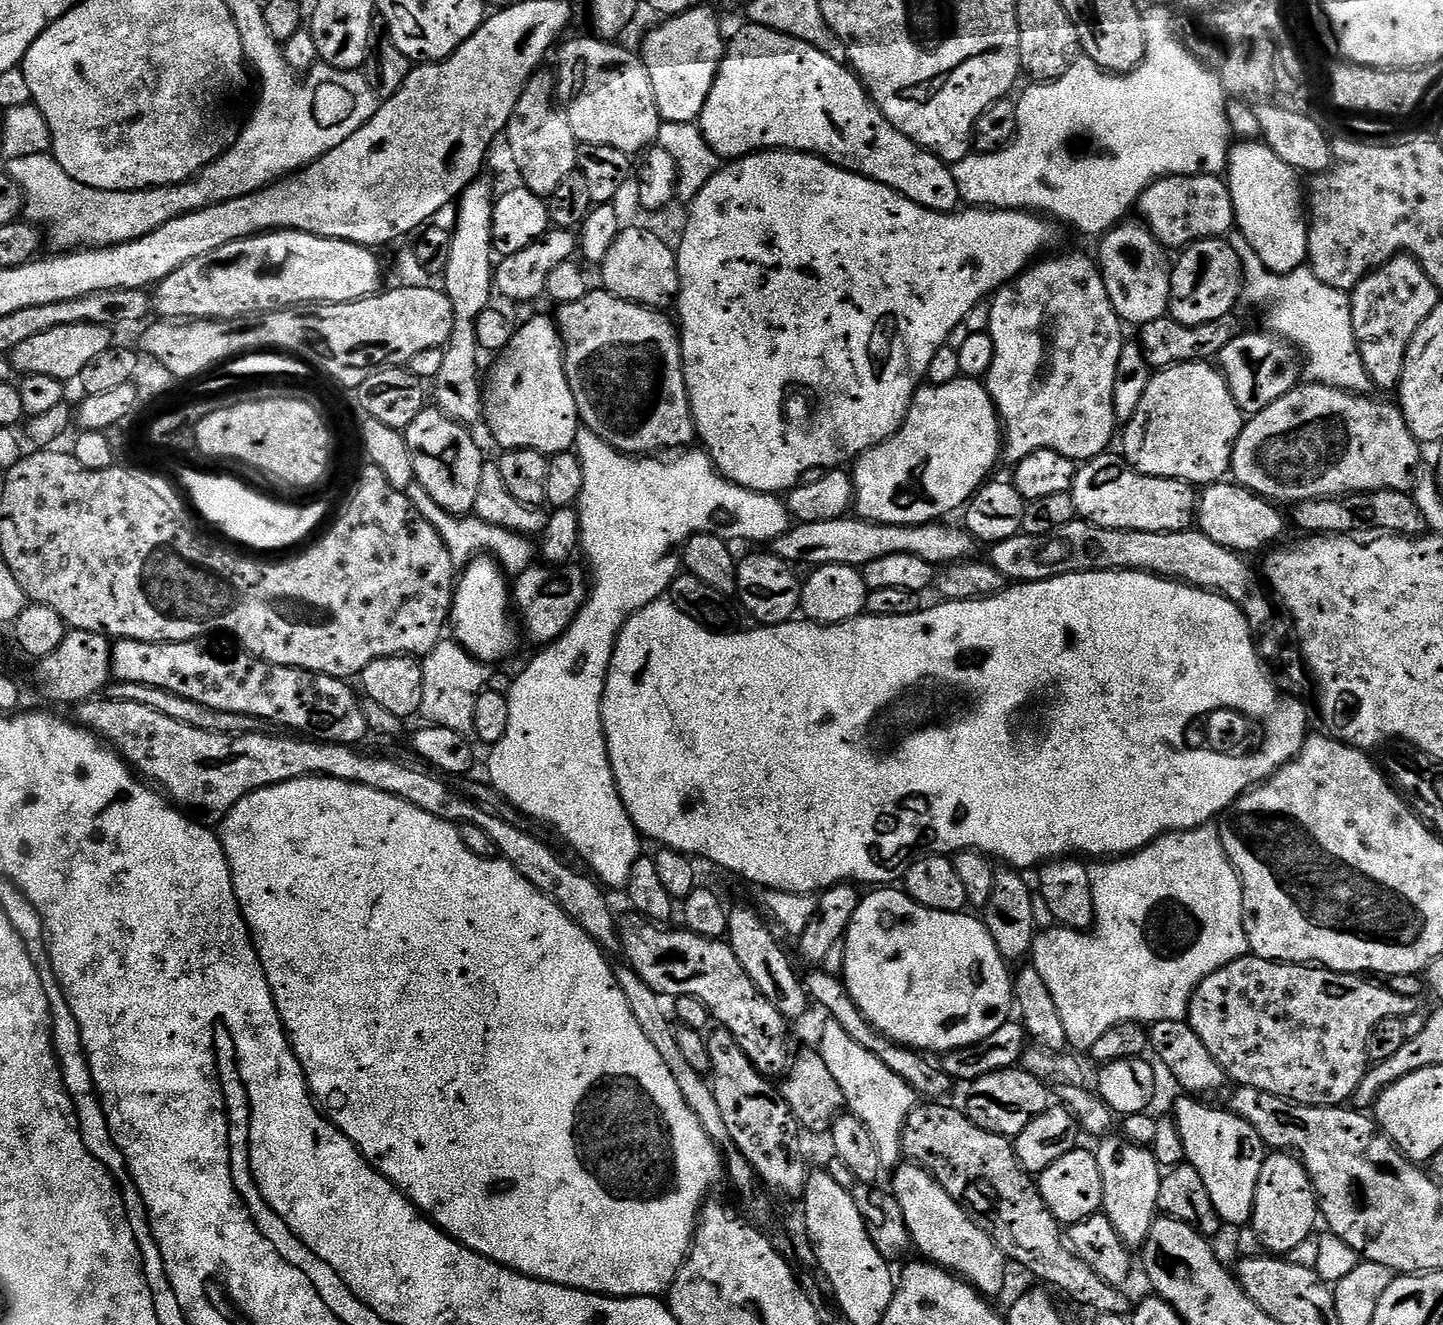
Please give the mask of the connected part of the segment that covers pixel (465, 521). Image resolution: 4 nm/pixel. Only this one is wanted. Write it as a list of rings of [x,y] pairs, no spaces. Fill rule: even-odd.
[[[413,482],[408,487],[407,494],[418,512],[426,517],[430,524],[442,534],[442,540],[446,542],[446,546],[450,550],[450,558],[458,566],[467,566],[471,560],[476,559],[481,554],[491,556],[508,574],[519,574],[537,563],[537,545],[535,543],[532,545],[528,541],[531,539],[527,535],[507,528],[499,528],[497,524],[492,524],[475,514],[466,516],[450,514],[442,506],[438,506],[438,502],[434,502],[434,498],[430,498],[430,494],[418,483]]]

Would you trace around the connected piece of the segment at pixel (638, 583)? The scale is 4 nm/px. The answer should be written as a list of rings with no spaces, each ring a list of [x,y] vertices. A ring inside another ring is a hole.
[[[581,427],[576,433],[574,451],[582,462],[582,494],[578,501],[578,511],[580,517],[580,545],[582,552],[588,555],[587,567],[590,569],[591,584],[588,593],[588,600],[580,607],[580,613],[572,620],[572,625],[564,631],[557,640],[551,644],[541,647],[540,652],[512,682],[512,689],[508,691],[508,705],[510,706],[510,723],[506,725],[506,734],[496,744],[491,745],[488,756],[488,776],[487,783],[495,788],[500,795],[501,801],[507,802],[516,809],[517,813],[529,816],[532,820],[541,820],[544,824],[549,824],[586,863],[589,864],[591,875],[605,889],[620,888],[627,889],[630,870],[634,870],[634,862],[642,855],[642,837],[636,831],[634,822],[630,814],[626,814],[626,806],[618,794],[618,786],[614,782],[614,770],[610,766],[610,754],[608,753],[608,743],[606,734],[602,726],[602,714],[600,713],[600,703],[604,697],[604,683],[608,677],[608,667],[612,661],[612,655],[616,649],[616,640],[620,636],[620,631],[626,626],[626,622],[635,612],[642,610],[647,604],[652,604],[655,600],[661,599],[671,589],[673,578],[682,568],[682,548],[691,536],[697,536],[699,532],[712,532],[715,536],[720,536],[723,540],[735,542],[735,540],[749,540],[752,546],[764,546],[773,540],[777,540],[782,534],[786,534],[794,523],[794,517],[788,510],[787,503],[779,495],[766,492],[755,492],[749,488],[738,486],[734,481],[727,480],[724,475],[716,469],[716,464],[707,451],[692,452],[684,450],[673,460],[660,460],[664,458],[641,458],[630,456],[626,452],[620,452],[616,448],[598,446],[596,435],[589,428]]]

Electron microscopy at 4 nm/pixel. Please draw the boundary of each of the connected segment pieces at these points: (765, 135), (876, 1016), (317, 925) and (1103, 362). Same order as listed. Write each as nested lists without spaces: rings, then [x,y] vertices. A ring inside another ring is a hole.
[[[747,27],[733,40],[731,37],[727,41],[710,98],[706,98],[706,106],[702,106],[698,123],[710,150],[728,162],[765,150],[811,152],[813,156],[822,156],[831,164],[902,194],[918,206],[935,212],[957,211],[961,198],[951,167],[935,152],[921,148],[910,137],[902,135],[884,117],[851,67],[822,54],[822,50],[814,50],[814,46],[806,42],[790,38],[772,28]]]
[[[884,886],[879,890],[872,890],[869,896],[865,895],[861,899],[858,910],[854,910],[854,918],[850,922],[848,932],[842,941],[842,952],[844,948],[844,972],[842,979],[848,988],[850,998],[858,1006],[858,1010],[863,1016],[878,1029],[883,1036],[889,1036],[895,1044],[903,1044],[905,1048],[915,1048],[925,1054],[943,1054],[945,1052],[956,1052],[959,1048],[971,1048],[973,1044],[982,1042],[994,1034],[1013,1015],[1014,1012],[1014,976],[1008,968],[1009,961],[998,954],[998,946],[994,946],[994,938],[988,932],[988,927],[984,925],[983,919],[968,916],[967,911],[963,912],[943,912],[942,910],[930,910],[922,906],[917,900],[913,900],[907,891],[899,890],[892,886]]]
[[[303,776],[269,788],[259,788],[258,791],[239,800],[226,813],[224,819],[219,821],[218,835],[230,866],[238,906],[242,910],[244,921],[248,923],[248,933],[252,936],[252,945],[256,947],[256,953],[262,962],[266,982],[270,982],[270,994],[284,1024],[284,1032],[288,1035],[288,1041],[292,1044],[294,1054],[304,1071],[304,1077],[308,1080],[308,1090],[312,1093],[313,1100],[332,1121],[333,1126],[342,1134],[346,1134],[350,1142],[354,1142],[354,1146],[368,1159],[369,1164],[376,1171],[381,1172],[412,1205],[419,1208],[446,1235],[454,1238],[462,1246],[474,1250],[478,1255],[485,1256],[487,1260],[501,1264],[504,1268],[512,1268],[523,1276],[535,1280],[580,1288],[583,1292],[599,1292],[606,1296],[659,1297],[667,1293],[694,1243],[700,1209],[709,1199],[708,1191],[719,1182],[720,1176],[722,1180],[722,1153],[716,1143],[708,1137],[706,1130],[702,1130],[702,1122],[694,1118],[694,1110],[686,1106],[686,1098],[682,1098],[682,1090],[678,1090],[678,1082],[674,1082],[674,1074],[670,1074],[670,1066],[662,1062],[662,1054],[658,1054],[650,1038],[642,1034],[642,1026],[638,1026],[638,1021],[626,1002],[626,994],[622,994],[618,986],[613,965],[608,965],[608,960],[604,957],[607,956],[605,949],[588,936],[586,930],[578,927],[551,898],[542,894],[542,890],[526,882],[526,878],[522,878],[522,874],[514,870],[510,861],[479,856],[466,850],[457,825],[442,818],[434,818],[434,814],[426,814],[426,810],[418,810],[418,806],[402,798],[382,794],[382,790],[370,790],[370,786],[358,786],[325,776]]]
[[[1068,252],[1065,256],[1056,256],[1053,260],[1041,259],[1024,269],[1019,276],[1009,280],[1002,288],[996,289],[991,297],[990,322],[988,333],[994,342],[994,362],[990,366],[986,377],[986,387],[992,400],[996,404],[1002,421],[1002,456],[1009,460],[1012,466],[1020,463],[1022,458],[1034,454],[1034,450],[1049,448],[1066,458],[1077,462],[1087,462],[1095,456],[1103,456],[1109,451],[1112,439],[1118,436],[1118,421],[1114,414],[1114,374],[1118,370],[1118,354],[1122,354],[1126,337],[1122,327],[1120,315],[1114,310],[1110,302],[1110,294],[1106,294],[1104,275],[1100,273],[1097,261],[1092,260],[1084,252]]]

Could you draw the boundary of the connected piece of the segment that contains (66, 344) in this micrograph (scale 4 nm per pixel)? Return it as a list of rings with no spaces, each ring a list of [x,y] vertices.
[[[107,324],[58,326],[42,334],[34,334],[34,338],[22,342],[22,346],[10,353],[10,360],[24,376],[49,376],[65,382],[75,381],[82,370],[86,370],[88,363],[102,354],[102,350],[113,347],[112,332],[113,329]]]

